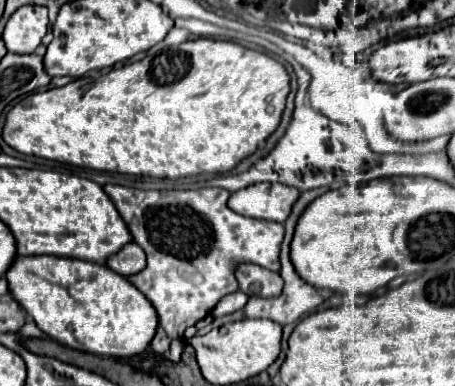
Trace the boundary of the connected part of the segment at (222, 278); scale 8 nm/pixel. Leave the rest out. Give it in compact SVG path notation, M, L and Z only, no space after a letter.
M106 184L104 192L114 202L122 220L126 222L136 244L146 252L148 264L142 272L128 276L128 280L152 302L158 312L158 322L164 332L176 340L184 336L188 326L208 316L218 300L230 292L238 290L238 280L234 276L234 266L238 262L252 262L264 266L272 272L280 272L278 248L284 236L280 222L244 218L228 208L228 190L224 188L200 188L200 190L138 190L118 184Z

